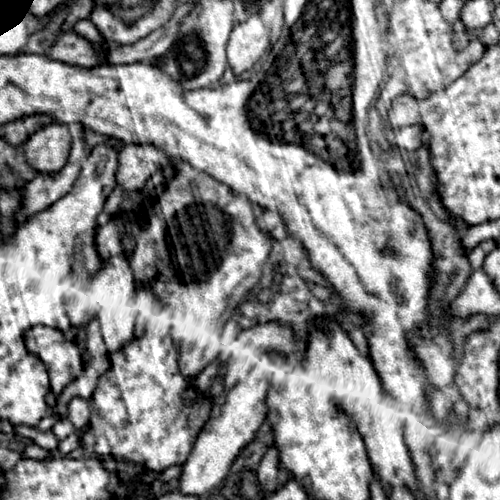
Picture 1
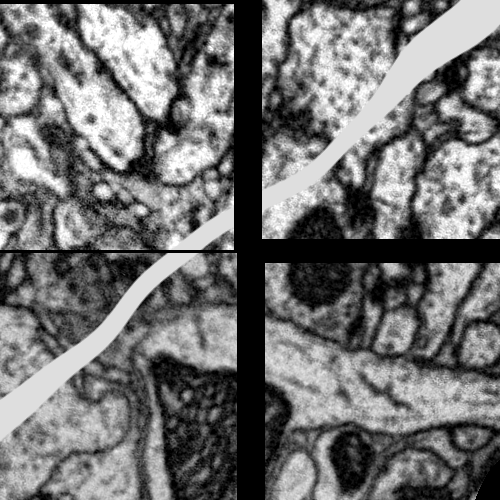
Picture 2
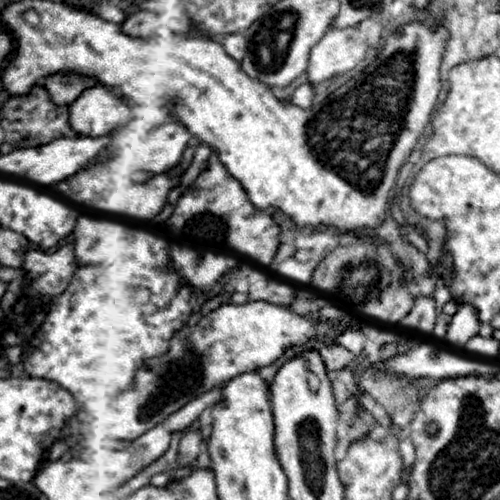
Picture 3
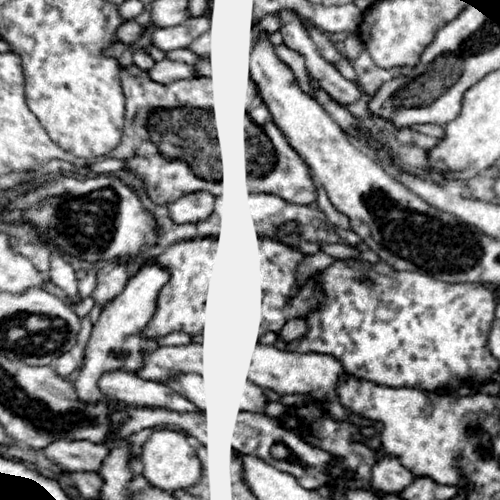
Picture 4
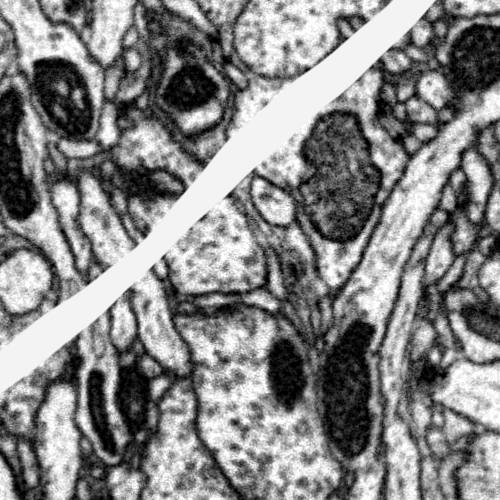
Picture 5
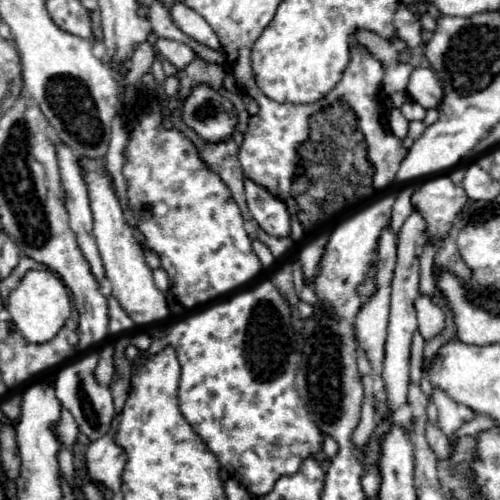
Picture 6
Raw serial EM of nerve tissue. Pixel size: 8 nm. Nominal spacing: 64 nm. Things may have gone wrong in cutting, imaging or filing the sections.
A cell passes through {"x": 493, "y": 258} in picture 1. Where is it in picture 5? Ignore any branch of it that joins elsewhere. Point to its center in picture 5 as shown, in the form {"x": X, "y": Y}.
{"x": 434, "y": 88}

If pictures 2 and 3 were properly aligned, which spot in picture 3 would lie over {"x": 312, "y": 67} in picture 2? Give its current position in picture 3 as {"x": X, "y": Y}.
{"x": 127, "y": 342}

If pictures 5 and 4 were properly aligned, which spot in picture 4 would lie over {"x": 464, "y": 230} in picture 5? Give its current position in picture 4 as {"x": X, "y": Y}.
{"x": 330, "y": 59}

